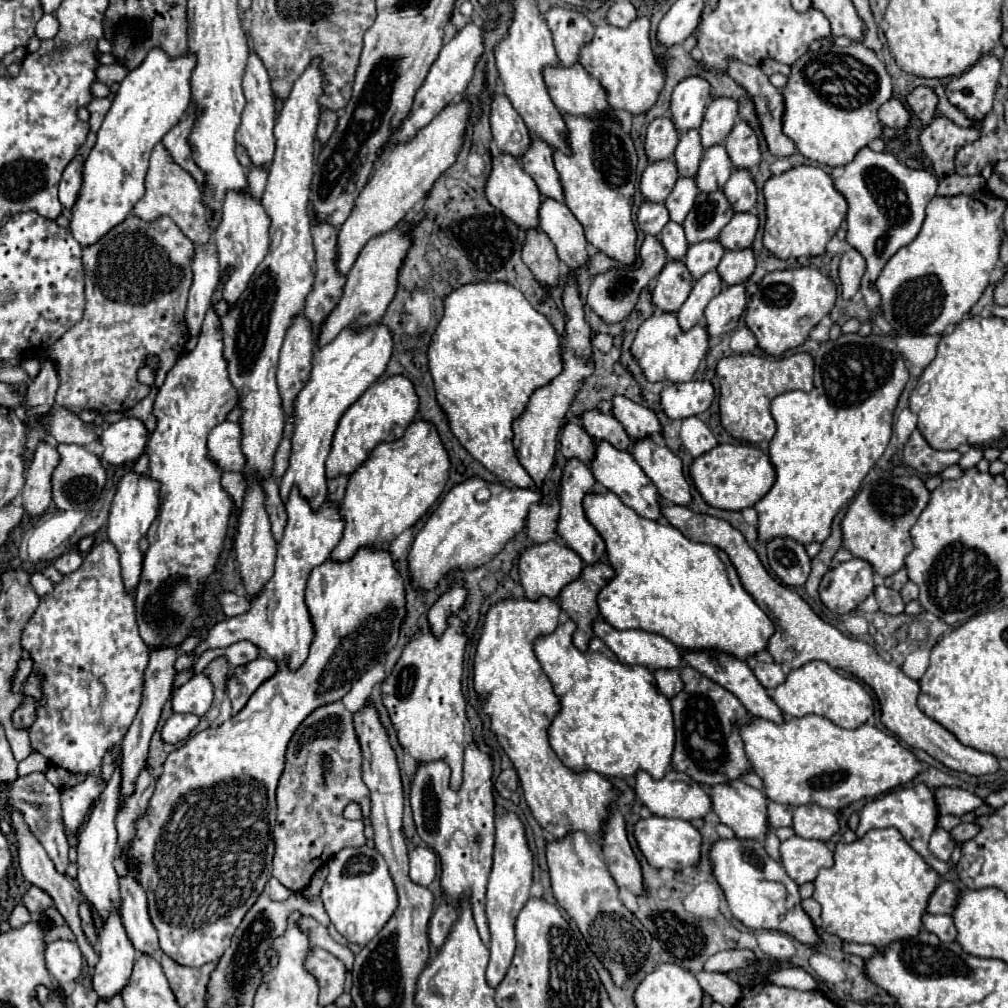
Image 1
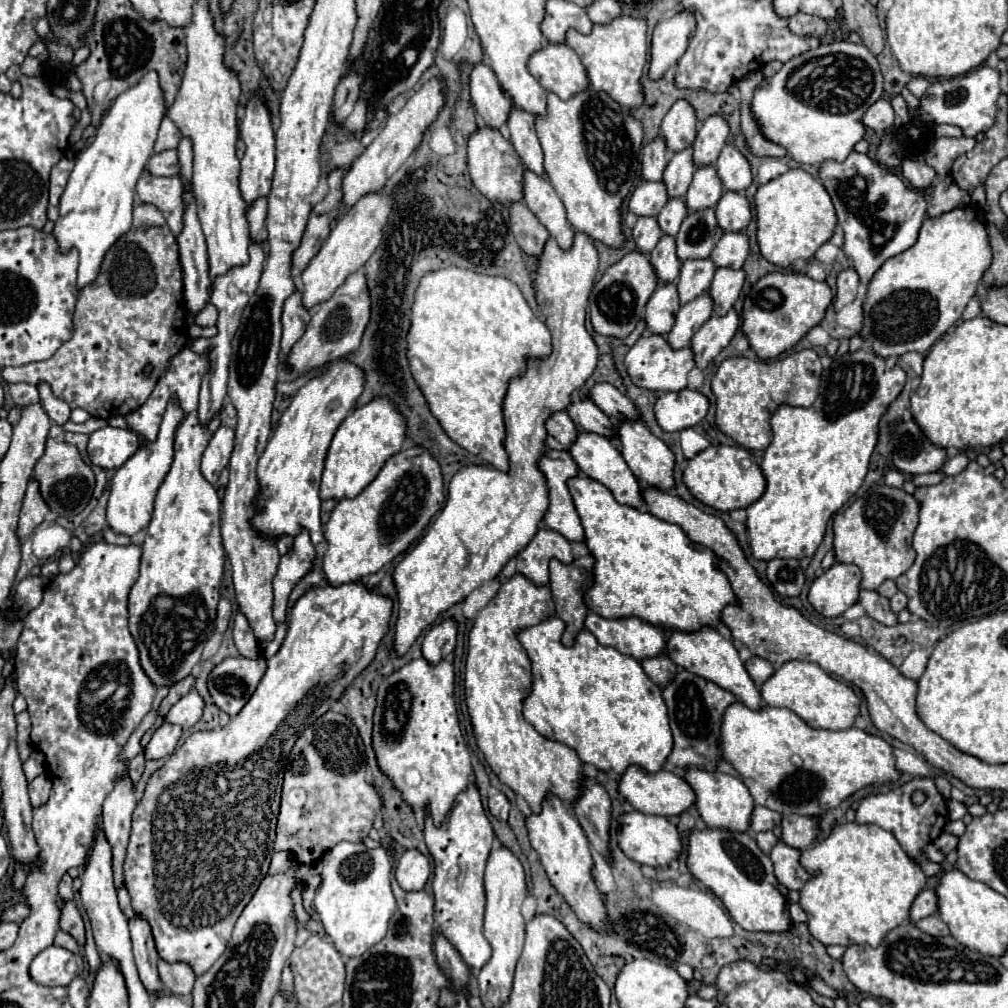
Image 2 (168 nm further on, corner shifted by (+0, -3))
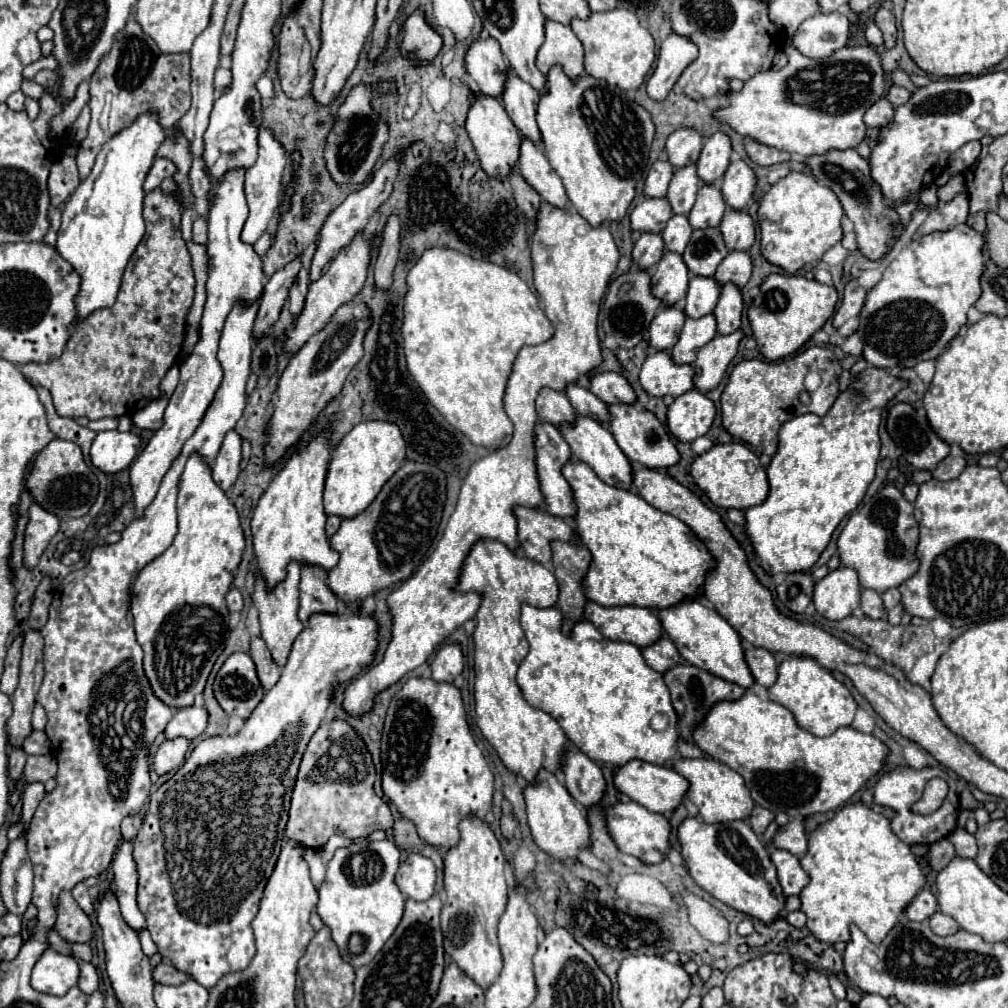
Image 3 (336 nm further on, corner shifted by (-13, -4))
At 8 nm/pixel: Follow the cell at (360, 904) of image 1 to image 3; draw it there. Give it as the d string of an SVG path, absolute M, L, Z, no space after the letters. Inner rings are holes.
M387 839L337 849L327 863L327 873L319 887L317 913L331 929L331 939L341 959L355 969L373 961L403 917L405 899L393 879L397 867L399 849Z

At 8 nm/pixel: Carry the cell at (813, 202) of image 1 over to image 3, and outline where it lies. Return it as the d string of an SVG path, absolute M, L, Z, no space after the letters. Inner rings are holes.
M789 173L779 179L759 203L759 229L761 229L761 255L787 273L799 271L803 265L819 261L823 253L841 241L843 207L837 195L819 185L807 173Z

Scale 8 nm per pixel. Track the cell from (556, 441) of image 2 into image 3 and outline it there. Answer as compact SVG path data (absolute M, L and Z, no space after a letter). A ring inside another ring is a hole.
M543 387L539 391L539 397L535 399L535 409L537 409L539 419L549 421L555 427L559 427L563 421L573 423L573 419L575 419L575 411L573 411L569 399L565 397L565 393L549 389L549 387Z

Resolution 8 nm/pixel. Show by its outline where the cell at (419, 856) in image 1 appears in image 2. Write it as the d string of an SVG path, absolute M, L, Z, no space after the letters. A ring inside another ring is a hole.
M406 850L396 868L396 880L402 890L422 890L426 880L430 878L430 862L418 850Z

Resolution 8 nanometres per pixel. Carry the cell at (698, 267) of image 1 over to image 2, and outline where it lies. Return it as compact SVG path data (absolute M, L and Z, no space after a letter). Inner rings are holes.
M696 258L696 260L686 260L680 270L678 278L678 294L680 302L686 304L706 292L712 284L712 276L716 272L716 266L710 258Z

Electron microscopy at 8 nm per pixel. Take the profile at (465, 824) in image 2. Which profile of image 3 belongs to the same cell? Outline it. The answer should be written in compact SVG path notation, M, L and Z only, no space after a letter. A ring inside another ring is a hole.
M465 817L459 823L461 841L447 851L445 857L445 905L441 911L441 929L445 939L445 953L451 961L475 981L481 989L487 989L501 973L503 959L497 943L497 923L507 905L505 883L505 857L491 827L477 819Z

